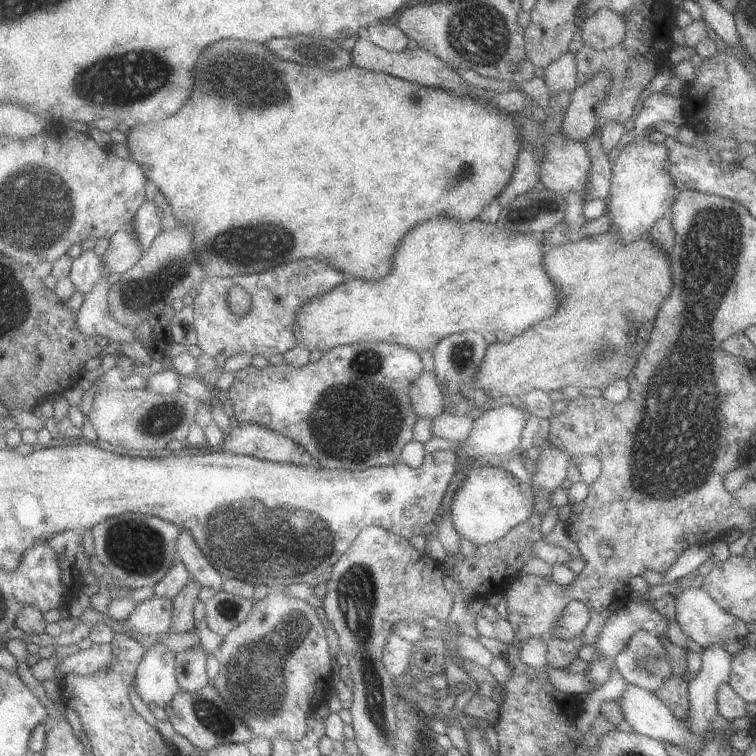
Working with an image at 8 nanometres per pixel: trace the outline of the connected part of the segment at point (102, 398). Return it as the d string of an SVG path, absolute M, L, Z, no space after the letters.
M110 389L95 394L92 409L87 417L99 438L105 443L121 450L167 450L171 440L179 440L186 444L190 430L195 424L195 416L199 405L198 398L179 392L162 395L145 389Z

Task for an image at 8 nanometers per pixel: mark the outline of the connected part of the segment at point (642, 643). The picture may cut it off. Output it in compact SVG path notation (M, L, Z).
M644 630L635 631L622 644L613 664L627 683L653 692L671 672L657 636Z

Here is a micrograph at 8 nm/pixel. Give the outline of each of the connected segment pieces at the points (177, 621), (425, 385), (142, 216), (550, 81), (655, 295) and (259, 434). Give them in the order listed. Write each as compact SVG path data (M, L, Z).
M191 578L191 582L173 598L174 616L172 630L166 635L194 630L196 620L194 604L199 602L197 596L199 596L202 587L198 581L193 581Z
M423 371L411 387L410 398L414 402L414 410L418 413L419 419L434 420L446 412L446 400L437 381L433 378L433 374Z
M147 201L132 220L134 235L140 242L143 251L149 250L157 235L161 233L161 224L163 224L161 217L163 218L167 211L169 212L169 206L160 213L155 202Z
M567 50L556 61L550 62L543 69L541 79L546 84L549 95L570 93L578 85L574 56Z
M609 232L581 236L576 241L567 240L561 245L545 248L543 266L550 280L557 285L558 300L563 300L563 304L559 304L559 312L551 316L551 320L539 320L539 324L527 328L523 336L508 343L497 340L490 344L481 371L474 380L477 388L488 394L489 401L499 396L523 396L535 389L553 392L553 396L557 390L559 396L559 388L563 386L583 388L580 392L587 386L602 391L613 380L625 378L635 366L641 344L649 338L658 304L672 287L669 258L648 239L647 234L632 243L616 241Z
M238 423L229 429L224 450L276 463L313 464L313 456L295 440L257 423Z

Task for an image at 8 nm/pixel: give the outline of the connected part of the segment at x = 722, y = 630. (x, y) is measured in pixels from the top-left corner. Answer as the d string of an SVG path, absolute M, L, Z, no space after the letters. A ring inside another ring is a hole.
M687 587L675 598L675 619L688 638L696 642L702 649L711 645L721 645L730 656L743 650L743 638L747 633L746 623L737 617L727 614L701 587Z

